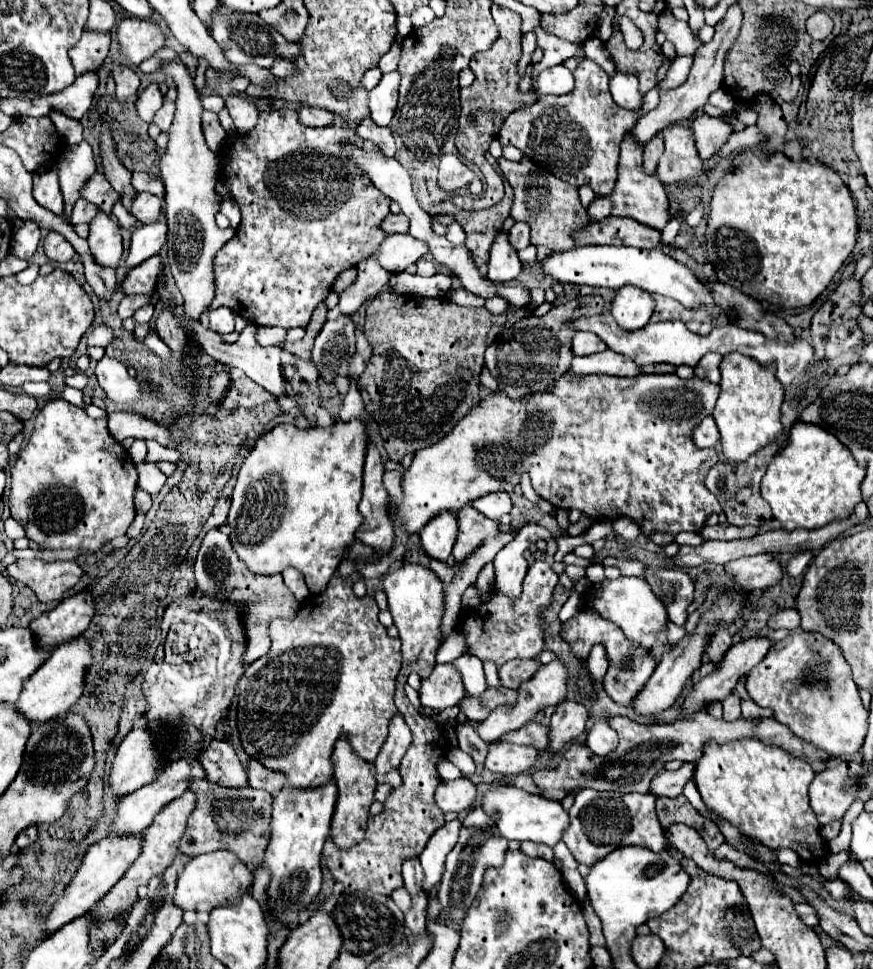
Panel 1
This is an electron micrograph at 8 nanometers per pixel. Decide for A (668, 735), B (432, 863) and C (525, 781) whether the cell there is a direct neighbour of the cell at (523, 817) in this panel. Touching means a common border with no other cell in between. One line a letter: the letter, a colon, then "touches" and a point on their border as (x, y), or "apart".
A: touches (550, 798)
B: apart
C: touches (526, 790)

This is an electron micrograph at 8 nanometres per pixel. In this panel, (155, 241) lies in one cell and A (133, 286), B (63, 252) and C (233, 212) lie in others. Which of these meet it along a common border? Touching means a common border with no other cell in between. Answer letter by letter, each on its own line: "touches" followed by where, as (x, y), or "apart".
A: touches (141, 261)
B: apart
C: apart

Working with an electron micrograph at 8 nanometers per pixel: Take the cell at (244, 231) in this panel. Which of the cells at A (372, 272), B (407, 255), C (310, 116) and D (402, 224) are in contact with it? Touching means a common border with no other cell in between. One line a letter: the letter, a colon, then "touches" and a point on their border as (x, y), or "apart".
A: touches (362, 260)
B: touches (379, 245)
C: touches (307, 125)
D: touches (381, 223)

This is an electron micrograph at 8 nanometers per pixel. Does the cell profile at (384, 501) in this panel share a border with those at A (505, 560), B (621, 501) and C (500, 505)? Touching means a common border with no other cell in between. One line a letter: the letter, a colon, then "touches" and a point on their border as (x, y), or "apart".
A: apart
B: touches (390, 512)
C: apart

